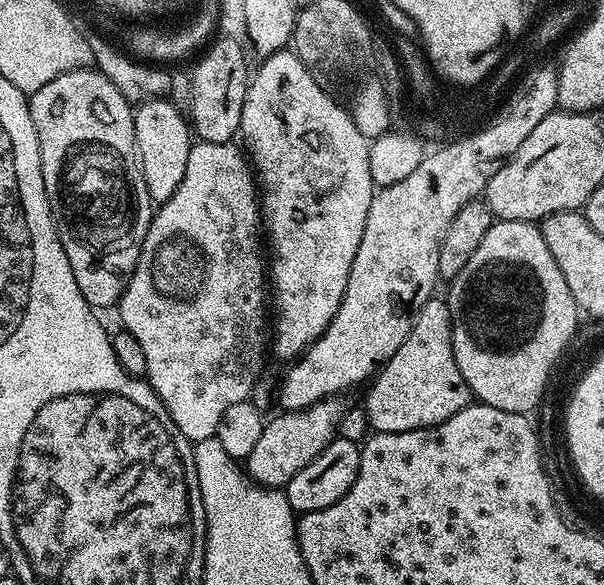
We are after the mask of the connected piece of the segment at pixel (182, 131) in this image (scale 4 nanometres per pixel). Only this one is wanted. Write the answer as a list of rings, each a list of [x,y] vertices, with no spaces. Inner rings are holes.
[[[163,96],[138,103],[134,116],[139,170],[143,173],[152,203],[162,204],[173,196],[173,192],[177,192],[177,184],[181,184],[181,176],[185,176],[185,164],[189,164],[189,152],[193,145],[193,130],[185,115]]]

